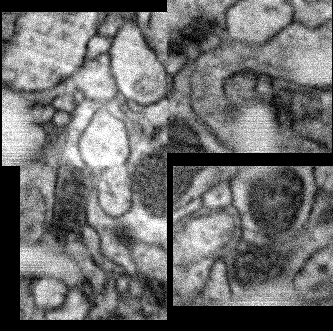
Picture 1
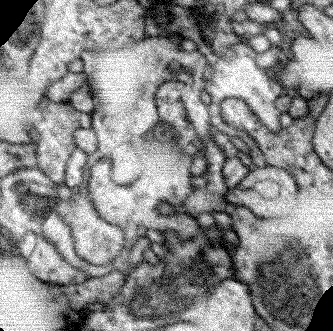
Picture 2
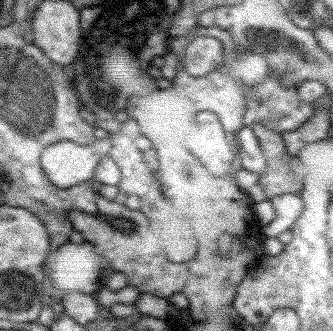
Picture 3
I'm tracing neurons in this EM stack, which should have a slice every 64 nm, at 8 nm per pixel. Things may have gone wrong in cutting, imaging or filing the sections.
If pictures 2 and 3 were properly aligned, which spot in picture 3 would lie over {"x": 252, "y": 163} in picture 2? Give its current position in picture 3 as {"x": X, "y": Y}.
{"x": 92, "y": 184}

